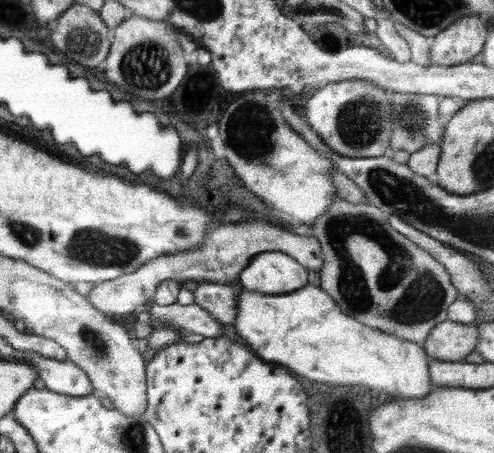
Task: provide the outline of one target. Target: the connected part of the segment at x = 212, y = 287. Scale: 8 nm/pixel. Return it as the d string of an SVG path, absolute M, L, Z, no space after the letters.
M200 280L193 292L194 302L224 325L232 324L238 314L238 294L242 288L239 280L226 284Z

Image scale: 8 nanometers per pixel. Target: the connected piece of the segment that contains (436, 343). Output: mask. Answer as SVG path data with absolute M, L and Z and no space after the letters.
M443 320L430 329L422 347L428 357L444 362L463 361L470 352L476 351L477 324L462 324Z

